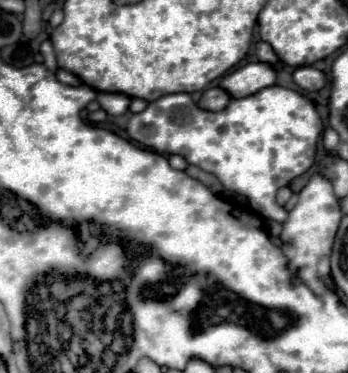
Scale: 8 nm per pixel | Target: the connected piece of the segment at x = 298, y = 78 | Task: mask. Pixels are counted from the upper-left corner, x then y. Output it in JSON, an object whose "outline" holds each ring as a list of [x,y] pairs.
{"outline":[[[298,67],[292,77],[294,77],[294,83],[304,91],[320,91],[326,83],[324,73],[314,67]]]}

